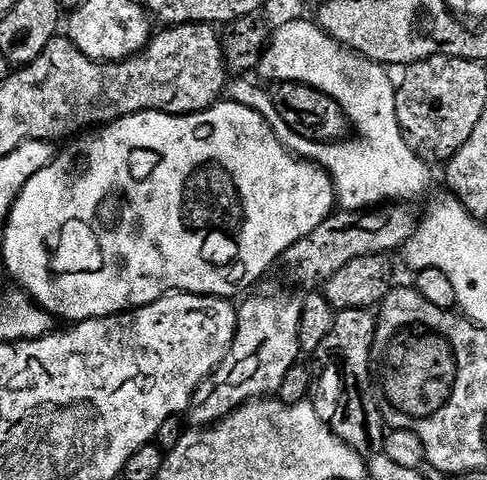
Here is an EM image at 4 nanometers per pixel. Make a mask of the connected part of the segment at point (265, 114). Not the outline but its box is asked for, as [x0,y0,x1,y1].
[224,21,431,212]

